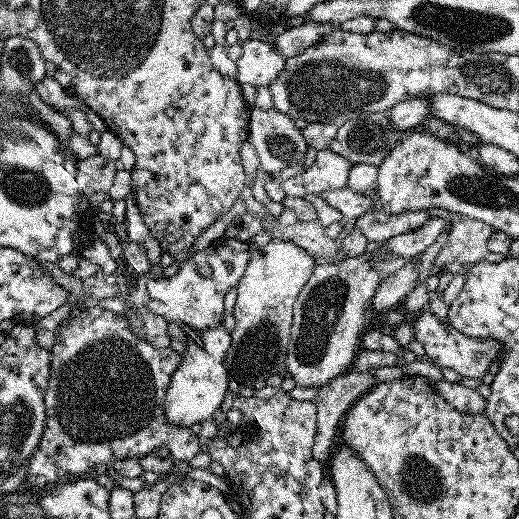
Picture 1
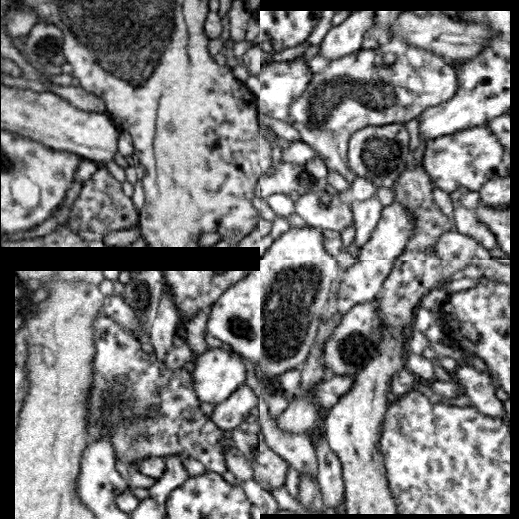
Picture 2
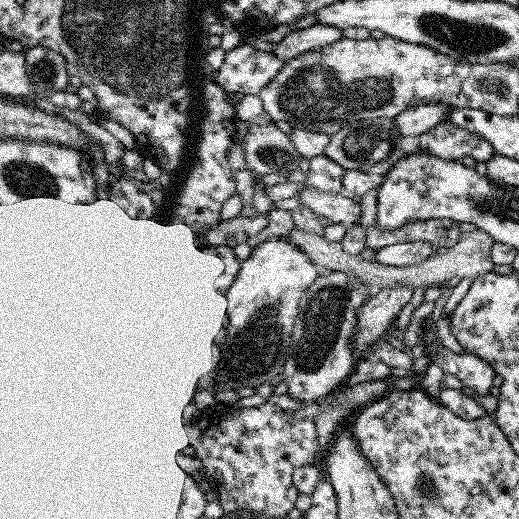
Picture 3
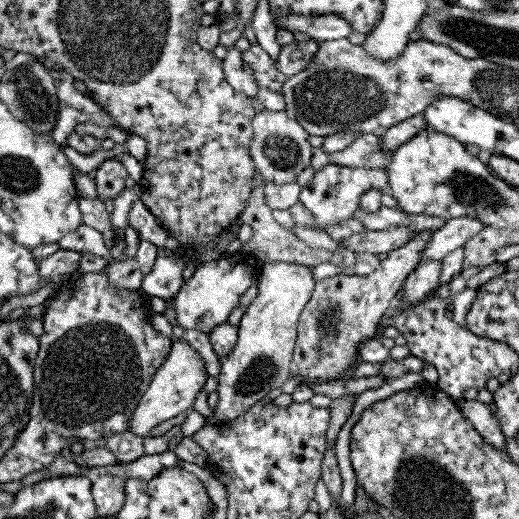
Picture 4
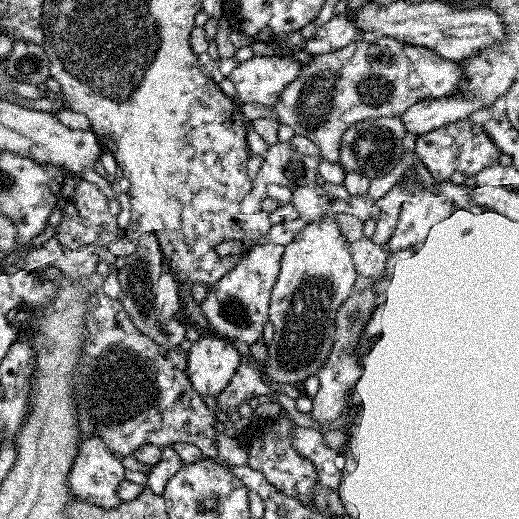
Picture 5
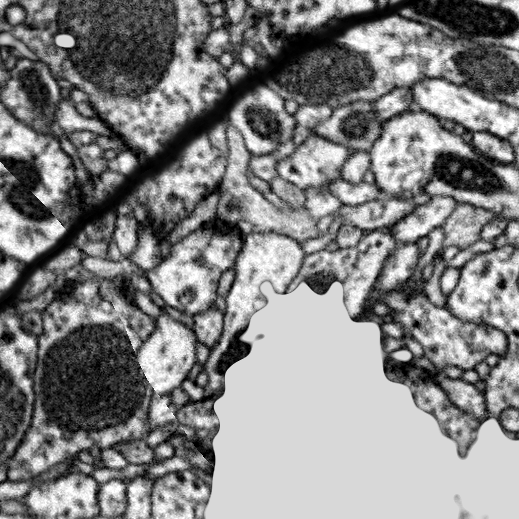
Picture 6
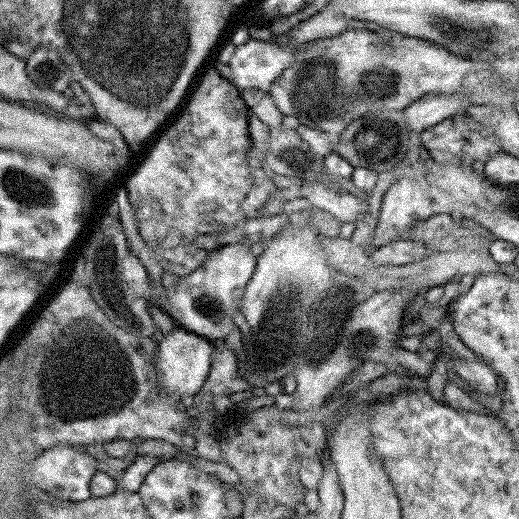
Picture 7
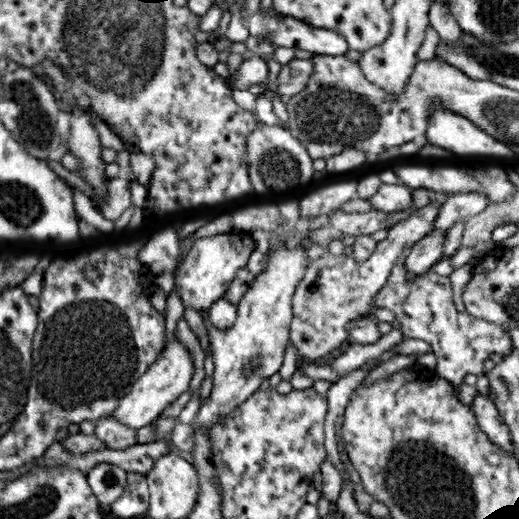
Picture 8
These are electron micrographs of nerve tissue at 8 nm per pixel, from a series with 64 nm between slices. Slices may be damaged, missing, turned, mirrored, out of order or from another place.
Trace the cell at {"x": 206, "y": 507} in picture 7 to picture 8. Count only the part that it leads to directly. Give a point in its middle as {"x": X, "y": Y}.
{"x": 173, "y": 484}

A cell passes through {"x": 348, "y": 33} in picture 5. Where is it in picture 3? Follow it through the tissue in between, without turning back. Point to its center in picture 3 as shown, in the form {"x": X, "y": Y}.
{"x": 300, "y": 42}

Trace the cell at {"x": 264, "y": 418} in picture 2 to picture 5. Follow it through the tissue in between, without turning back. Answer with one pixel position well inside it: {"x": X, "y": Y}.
{"x": 309, "y": 443}

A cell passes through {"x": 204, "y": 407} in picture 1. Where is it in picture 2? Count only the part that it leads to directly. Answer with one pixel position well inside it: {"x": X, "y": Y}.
{"x": 218, "y": 373}

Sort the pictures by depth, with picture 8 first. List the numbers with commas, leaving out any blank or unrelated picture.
8, 4, 6, 1, 3, 7, 5, 2

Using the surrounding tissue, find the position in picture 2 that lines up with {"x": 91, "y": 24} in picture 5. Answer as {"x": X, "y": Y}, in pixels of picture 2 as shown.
{"x": 105, "y": 9}

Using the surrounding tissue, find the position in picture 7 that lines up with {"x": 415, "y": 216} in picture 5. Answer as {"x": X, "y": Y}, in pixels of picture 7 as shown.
{"x": 395, "y": 213}

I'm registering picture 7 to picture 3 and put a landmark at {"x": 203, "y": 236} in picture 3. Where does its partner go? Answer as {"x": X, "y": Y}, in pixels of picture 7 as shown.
{"x": 218, "y": 235}

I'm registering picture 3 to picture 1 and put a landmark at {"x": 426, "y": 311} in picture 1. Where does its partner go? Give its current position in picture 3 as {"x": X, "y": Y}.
{"x": 427, "y": 320}

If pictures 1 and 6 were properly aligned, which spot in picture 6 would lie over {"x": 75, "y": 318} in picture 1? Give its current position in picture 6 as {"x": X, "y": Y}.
{"x": 63, "y": 304}

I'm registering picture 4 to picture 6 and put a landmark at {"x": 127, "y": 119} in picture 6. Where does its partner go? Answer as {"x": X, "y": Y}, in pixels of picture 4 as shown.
{"x": 121, "y": 110}

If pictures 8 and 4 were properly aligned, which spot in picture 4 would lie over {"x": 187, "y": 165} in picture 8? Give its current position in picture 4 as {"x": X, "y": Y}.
{"x": 185, "y": 141}

